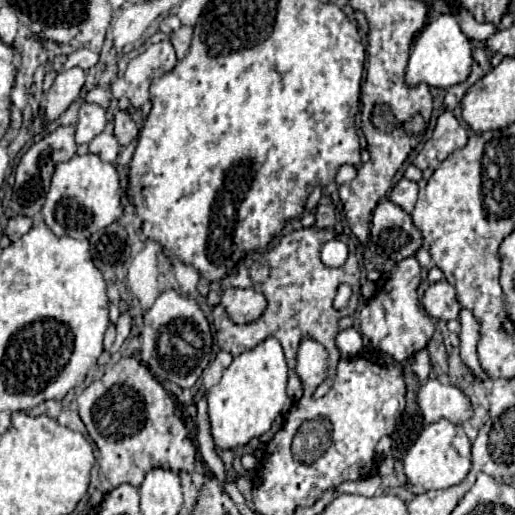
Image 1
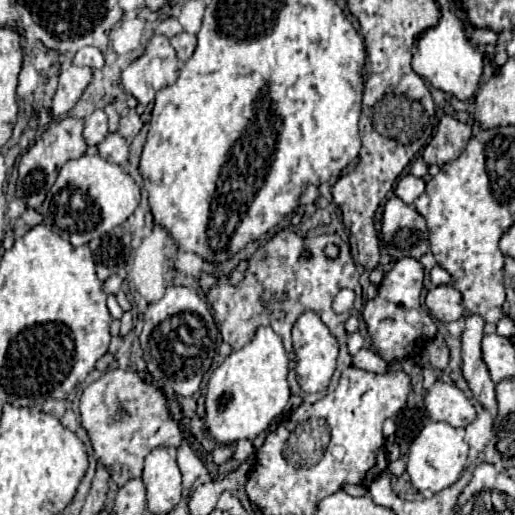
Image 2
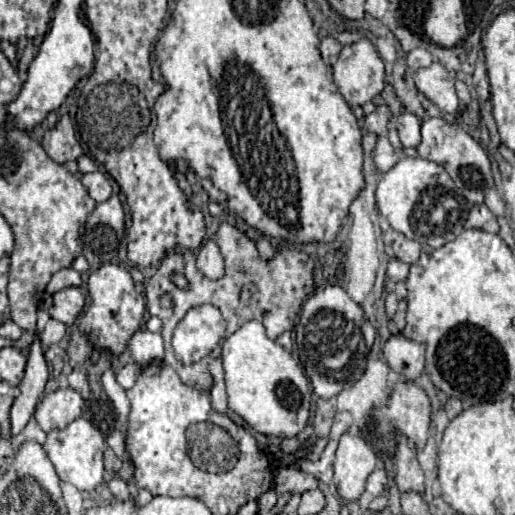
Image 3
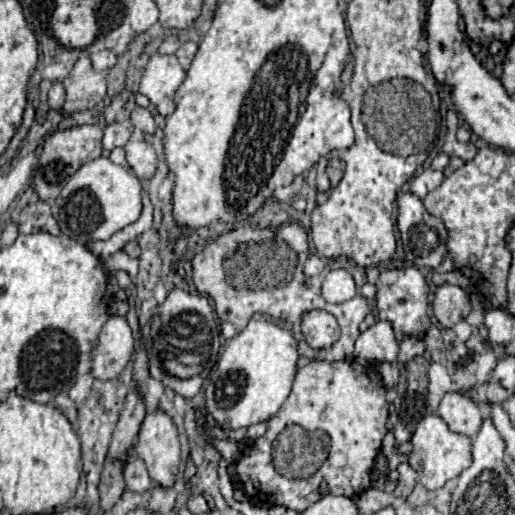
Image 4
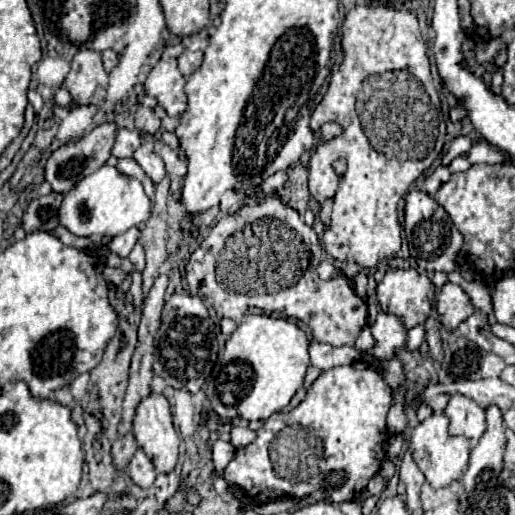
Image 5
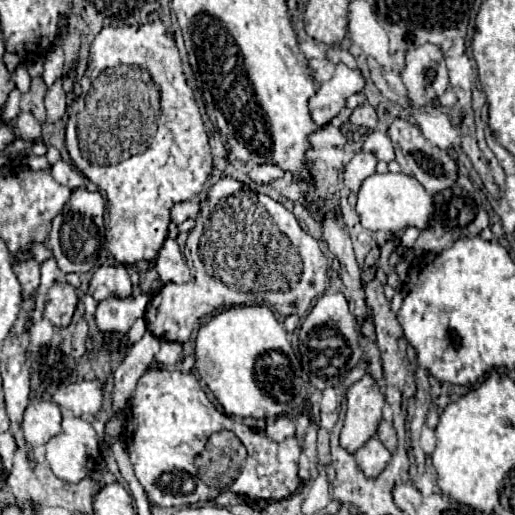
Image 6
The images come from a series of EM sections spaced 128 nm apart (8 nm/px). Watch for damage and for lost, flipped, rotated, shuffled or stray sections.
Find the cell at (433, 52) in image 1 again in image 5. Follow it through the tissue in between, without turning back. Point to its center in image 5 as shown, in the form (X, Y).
(504, 126)

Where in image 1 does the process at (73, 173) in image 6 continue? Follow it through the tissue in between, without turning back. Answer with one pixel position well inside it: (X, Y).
(405, 194)

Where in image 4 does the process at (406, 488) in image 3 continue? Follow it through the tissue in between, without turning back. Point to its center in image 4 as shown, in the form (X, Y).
(130, 422)

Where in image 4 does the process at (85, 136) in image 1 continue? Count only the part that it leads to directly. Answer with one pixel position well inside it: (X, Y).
(116, 135)

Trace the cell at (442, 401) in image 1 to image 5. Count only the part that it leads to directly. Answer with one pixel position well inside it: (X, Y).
(466, 418)

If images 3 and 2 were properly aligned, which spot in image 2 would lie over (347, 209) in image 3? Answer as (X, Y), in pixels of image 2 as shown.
(167, 209)

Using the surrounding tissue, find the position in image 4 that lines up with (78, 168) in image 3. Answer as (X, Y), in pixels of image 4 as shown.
(436, 168)

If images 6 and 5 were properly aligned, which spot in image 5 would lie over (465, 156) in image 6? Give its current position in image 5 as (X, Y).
(49, 156)

